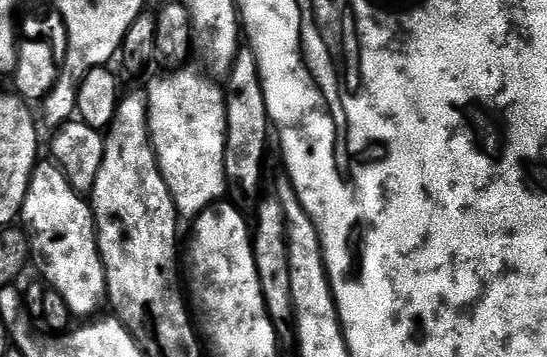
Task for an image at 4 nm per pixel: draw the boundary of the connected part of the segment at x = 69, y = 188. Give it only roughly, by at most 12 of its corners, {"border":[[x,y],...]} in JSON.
{"border":[[35,164],[20,224],[41,279],[93,317],[107,299],[91,201]]}

